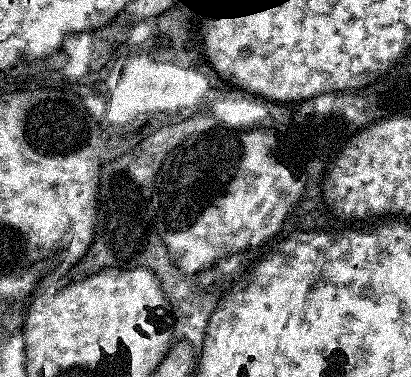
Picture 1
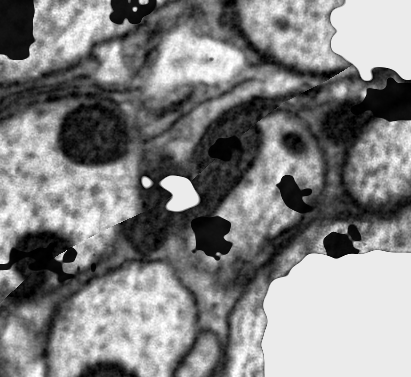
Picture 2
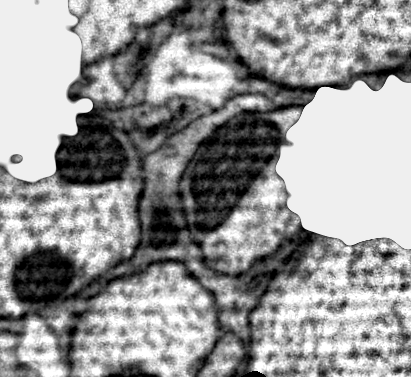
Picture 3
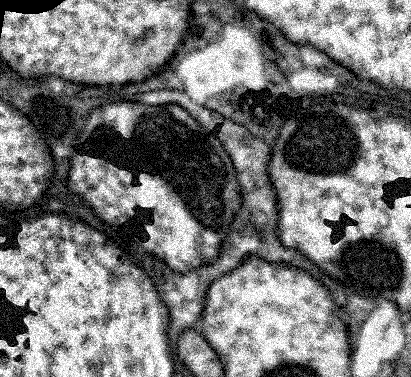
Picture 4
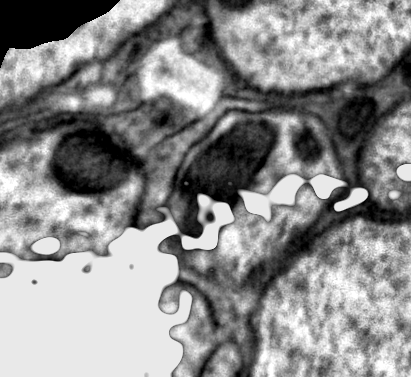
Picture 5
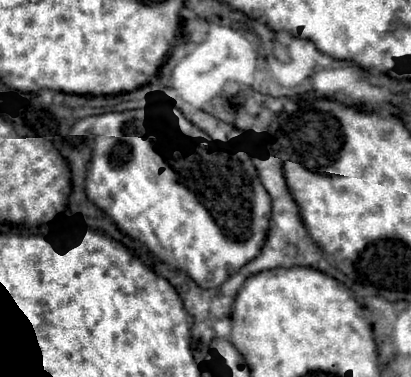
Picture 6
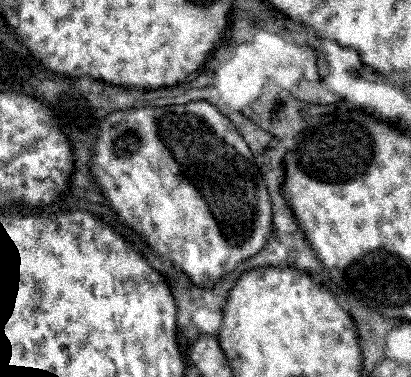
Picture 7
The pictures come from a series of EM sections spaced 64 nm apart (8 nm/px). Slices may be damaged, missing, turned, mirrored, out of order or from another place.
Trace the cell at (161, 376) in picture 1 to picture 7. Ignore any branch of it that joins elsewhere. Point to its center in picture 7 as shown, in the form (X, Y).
(206, 353)

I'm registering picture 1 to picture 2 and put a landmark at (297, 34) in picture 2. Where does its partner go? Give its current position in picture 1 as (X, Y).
(262, 63)

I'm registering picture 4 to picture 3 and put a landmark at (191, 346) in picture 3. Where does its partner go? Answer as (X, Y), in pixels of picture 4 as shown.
(229, 338)

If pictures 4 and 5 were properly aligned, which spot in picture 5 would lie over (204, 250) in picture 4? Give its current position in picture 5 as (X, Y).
(209, 260)

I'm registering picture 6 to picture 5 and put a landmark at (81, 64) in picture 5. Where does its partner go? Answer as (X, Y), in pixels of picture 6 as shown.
(309, 42)

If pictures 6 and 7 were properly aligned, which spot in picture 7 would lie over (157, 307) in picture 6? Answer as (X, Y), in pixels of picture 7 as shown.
(148, 296)

